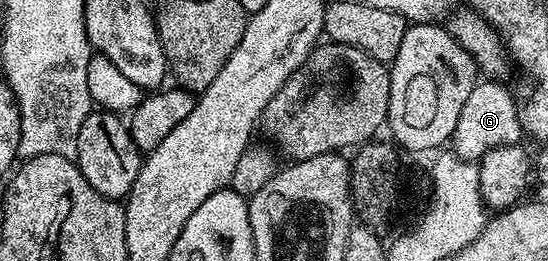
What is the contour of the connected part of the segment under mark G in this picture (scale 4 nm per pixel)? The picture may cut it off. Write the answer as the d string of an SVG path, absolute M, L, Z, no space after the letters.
M482 79L472 87L464 107L460 110L460 119L456 119L456 131L452 138L452 149L465 161L477 162L485 153L496 147L517 145L524 134L518 118L518 101L502 86L498 79Z

